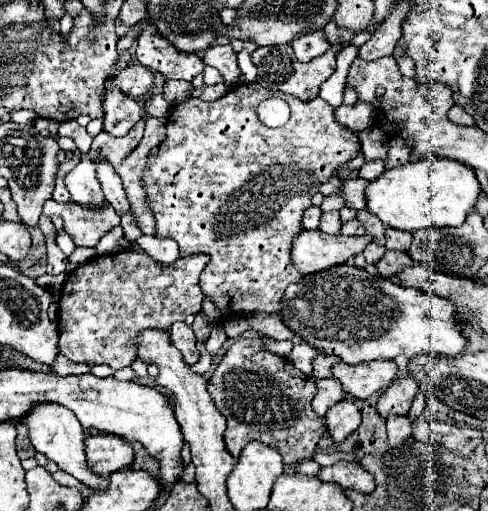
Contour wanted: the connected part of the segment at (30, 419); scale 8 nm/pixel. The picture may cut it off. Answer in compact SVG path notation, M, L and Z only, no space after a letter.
M40 403L40 407L32 407L32 413L26 415L24 425L28 425L30 429L30 441L34 445L34 449L42 455L46 455L48 461L56 463L58 469L74 475L80 483L88 485L90 489L108 489L108 479L96 475L88 463L86 463L86 449L84 449L84 431L80 427L80 421L76 419L76 415L72 415L72 411L68 411L66 407L60 407L56 403Z

